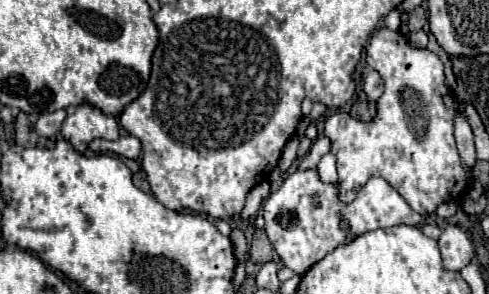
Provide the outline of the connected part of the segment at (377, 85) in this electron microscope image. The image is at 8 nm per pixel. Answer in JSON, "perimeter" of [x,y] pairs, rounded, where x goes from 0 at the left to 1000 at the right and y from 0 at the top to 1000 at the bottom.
{"perimeter":[[[748,238],[748,252],[744,252],[744,313],[748,313],[753,340],[769,347],[781,327],[781,306],[785,306],[781,265],[765,238]]]}

